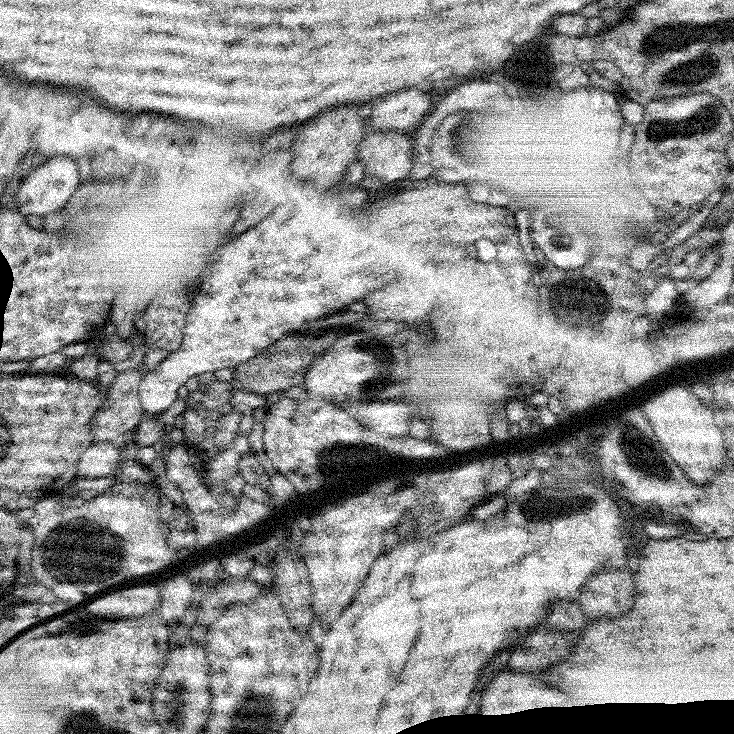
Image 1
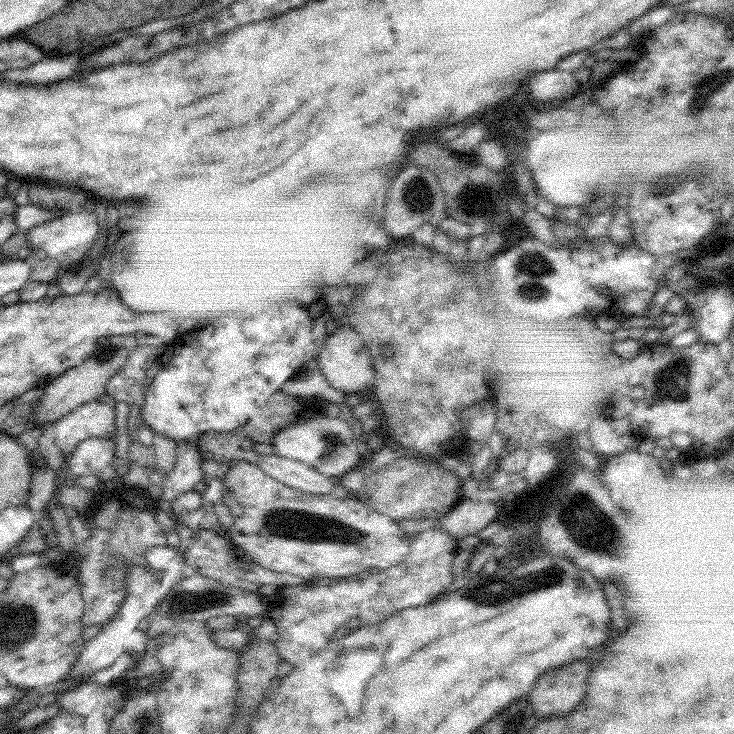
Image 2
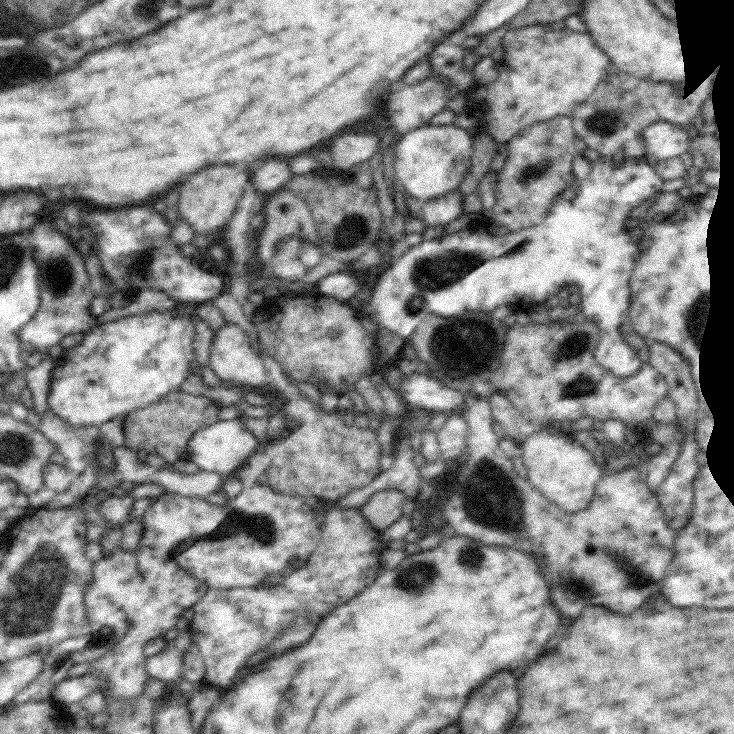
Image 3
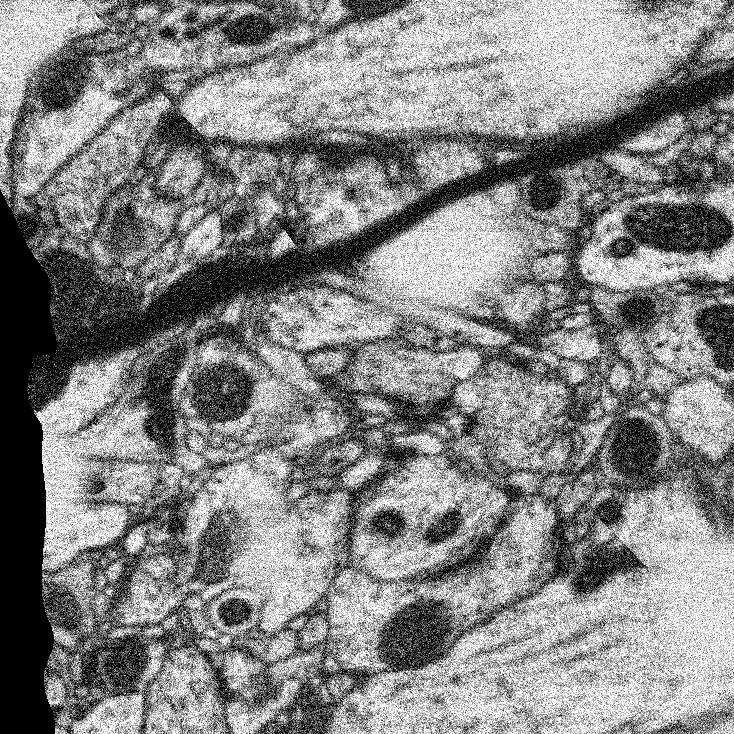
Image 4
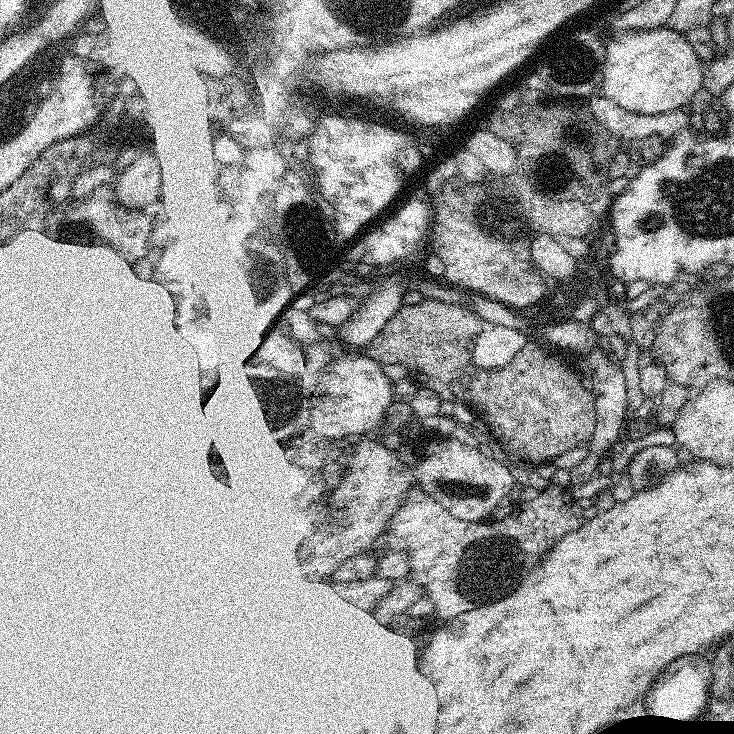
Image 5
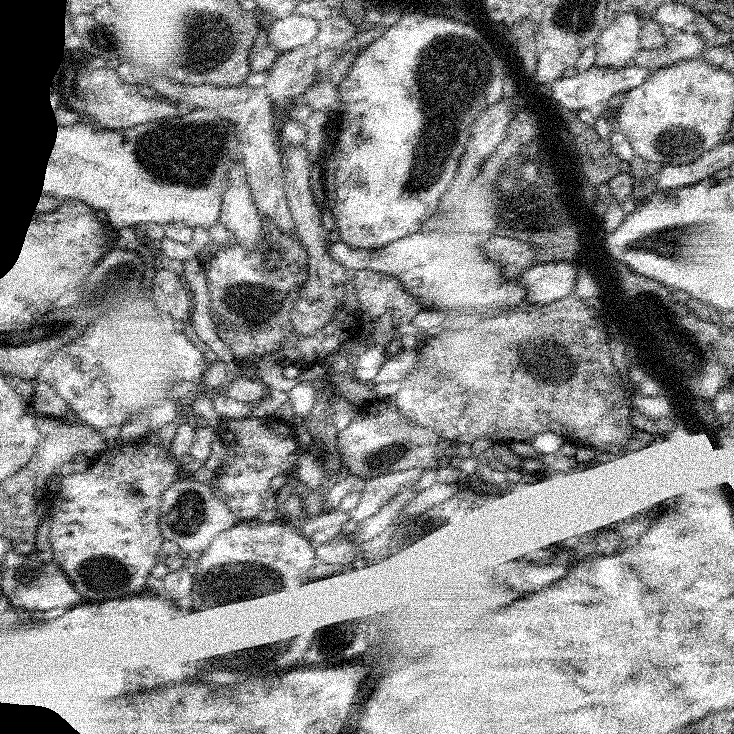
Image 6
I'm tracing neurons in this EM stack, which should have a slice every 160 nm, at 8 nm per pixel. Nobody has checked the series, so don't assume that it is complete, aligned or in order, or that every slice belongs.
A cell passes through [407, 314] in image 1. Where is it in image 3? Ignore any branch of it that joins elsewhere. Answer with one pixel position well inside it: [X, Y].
[235, 362]

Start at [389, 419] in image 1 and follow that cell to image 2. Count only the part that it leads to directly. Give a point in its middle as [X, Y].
[290, 473]

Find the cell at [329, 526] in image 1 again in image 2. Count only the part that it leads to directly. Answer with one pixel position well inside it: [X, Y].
[308, 612]

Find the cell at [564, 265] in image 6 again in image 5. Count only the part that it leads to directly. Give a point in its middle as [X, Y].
[497, 348]

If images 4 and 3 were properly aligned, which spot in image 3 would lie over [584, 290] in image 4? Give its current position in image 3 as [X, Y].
[380, 341]

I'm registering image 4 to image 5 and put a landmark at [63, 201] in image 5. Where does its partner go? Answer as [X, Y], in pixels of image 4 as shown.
[128, 163]

